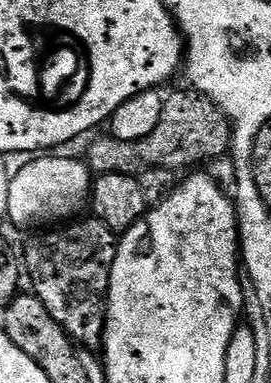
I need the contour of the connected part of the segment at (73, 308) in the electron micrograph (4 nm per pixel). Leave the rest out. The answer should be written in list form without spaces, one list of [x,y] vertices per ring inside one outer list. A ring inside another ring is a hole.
[[[94,217],[82,219],[36,234],[39,236],[27,247],[25,271],[31,274],[31,283],[35,286],[32,287],[33,294],[42,301],[45,309],[49,309],[53,321],[60,323],[76,344],[84,343],[87,349],[95,349],[100,346],[103,329],[107,325],[107,290],[119,245],[116,232],[108,229],[102,221]]]

